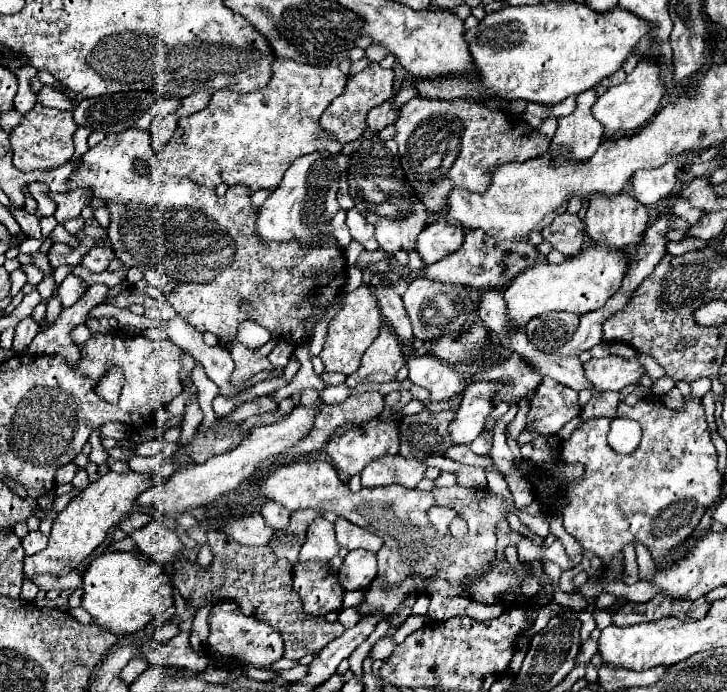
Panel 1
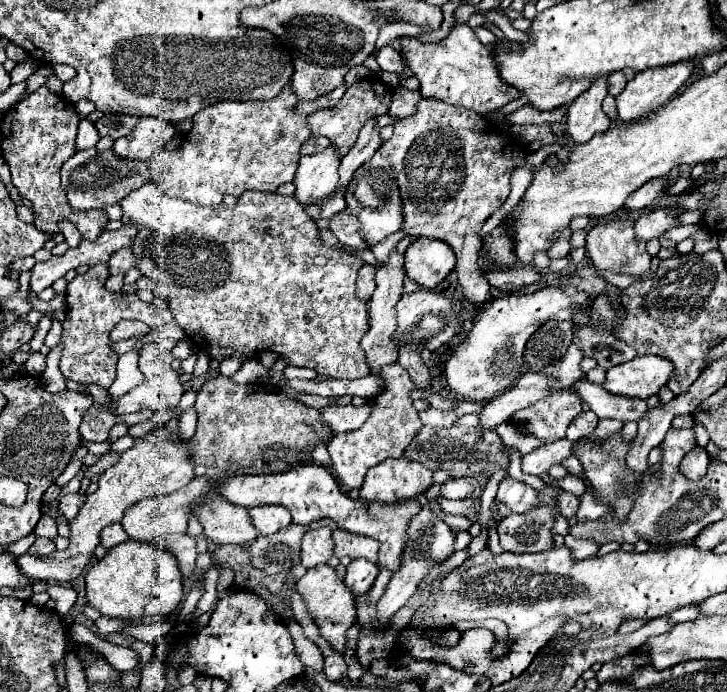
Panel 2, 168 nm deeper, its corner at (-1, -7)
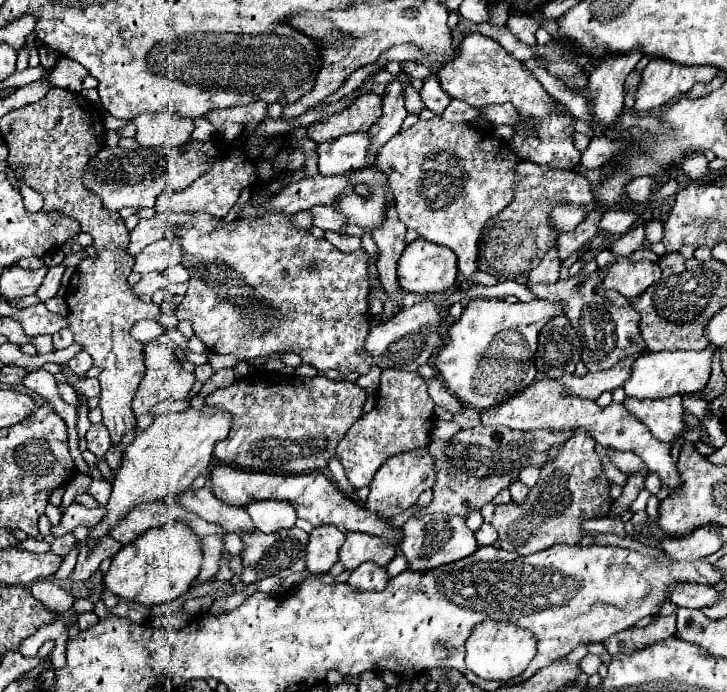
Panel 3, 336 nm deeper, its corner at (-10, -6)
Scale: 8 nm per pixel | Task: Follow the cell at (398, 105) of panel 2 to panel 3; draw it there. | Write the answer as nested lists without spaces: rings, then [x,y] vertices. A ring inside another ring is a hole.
[[[431,75],[421,89],[421,99],[427,105],[427,109],[431,109],[435,115],[441,115],[445,111],[445,107],[451,103],[451,97],[441,89],[437,75]]]

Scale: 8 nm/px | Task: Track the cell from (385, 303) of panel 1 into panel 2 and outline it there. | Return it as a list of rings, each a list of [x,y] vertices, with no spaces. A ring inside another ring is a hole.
[[[400,346],[398,352],[400,352],[398,364],[402,364],[402,366],[408,370],[412,382],[414,382],[420,390],[428,388],[428,386],[430,386],[430,372],[428,372],[428,368],[424,366],[420,354],[418,354],[418,352],[412,352],[412,350],[408,350],[408,348],[402,348],[402,346]]]

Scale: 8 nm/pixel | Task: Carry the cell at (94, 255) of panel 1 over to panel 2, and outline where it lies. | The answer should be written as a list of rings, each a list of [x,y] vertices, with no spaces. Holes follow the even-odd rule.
[[[120,248],[118,252],[114,252],[114,256],[110,256],[108,260],[108,272],[114,274],[124,274],[126,270],[134,268],[134,254],[130,252],[130,248]]]

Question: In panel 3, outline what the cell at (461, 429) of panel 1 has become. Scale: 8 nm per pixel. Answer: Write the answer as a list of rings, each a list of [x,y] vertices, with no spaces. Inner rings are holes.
[[[629,355],[621,359],[615,367],[609,371],[597,371],[597,373],[587,373],[585,377],[577,375],[563,375],[559,381],[567,387],[569,393],[579,395],[583,399],[597,399],[605,391],[615,391],[617,387],[623,387],[623,383],[631,377],[631,367],[639,355]]]

